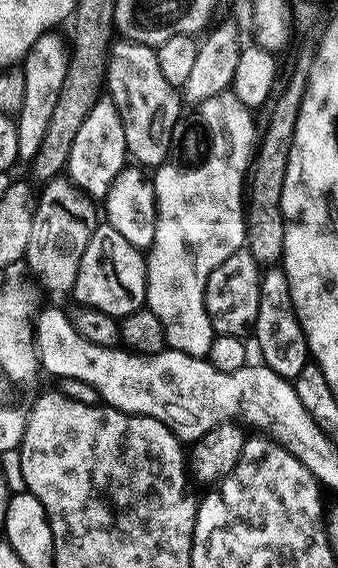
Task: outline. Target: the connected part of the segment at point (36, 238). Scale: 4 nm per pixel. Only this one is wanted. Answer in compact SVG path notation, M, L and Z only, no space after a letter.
M52 177L38 193L35 214L32 220L32 243L37 247L47 246L51 254L28 253L25 263L35 273L35 278L47 289L52 303L59 304L63 297L70 295L75 288L77 268L81 264L81 254L91 239L93 223L96 221L92 201L79 190L70 177Z

